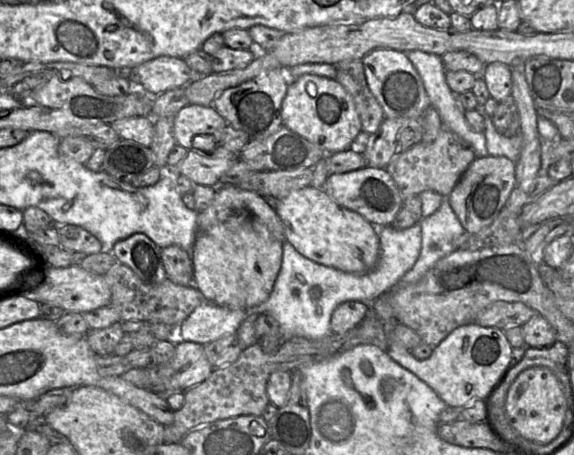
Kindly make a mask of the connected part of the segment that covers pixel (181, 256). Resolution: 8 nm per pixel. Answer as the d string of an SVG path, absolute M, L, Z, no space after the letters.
M177 245L161 249L161 258L167 278L180 286L194 286L194 271L191 255Z

